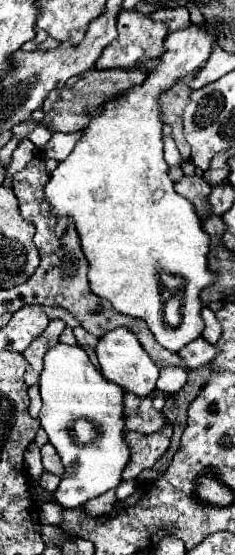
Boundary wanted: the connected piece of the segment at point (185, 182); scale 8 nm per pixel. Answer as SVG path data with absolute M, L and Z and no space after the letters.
M184 176L180 182L176 182L176 188L178 188L178 194L182 194L184 198L188 198L194 208L198 210L198 216L202 220L206 220L210 216L210 202L208 202L208 196L212 192L210 184L202 178L202 176Z

